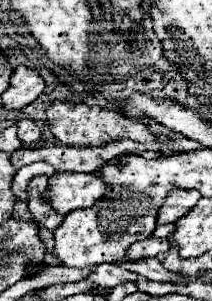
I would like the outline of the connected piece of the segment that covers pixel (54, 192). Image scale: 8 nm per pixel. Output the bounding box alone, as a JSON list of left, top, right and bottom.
[49,171,107,215]

